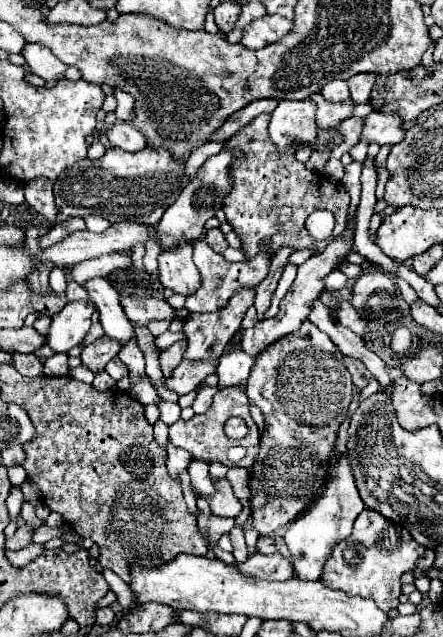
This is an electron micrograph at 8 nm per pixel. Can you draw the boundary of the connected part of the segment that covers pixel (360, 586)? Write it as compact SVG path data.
M363 510L355 520L349 540L337 544L337 548L325 562L321 582L333 590L343 590L347 596L373 598L383 612L389 612L399 604L401 576L409 570L415 570L417 560L421 560L423 556L425 548L417 544L401 524L393 524L391 520L387 520L385 524L383 516Z

